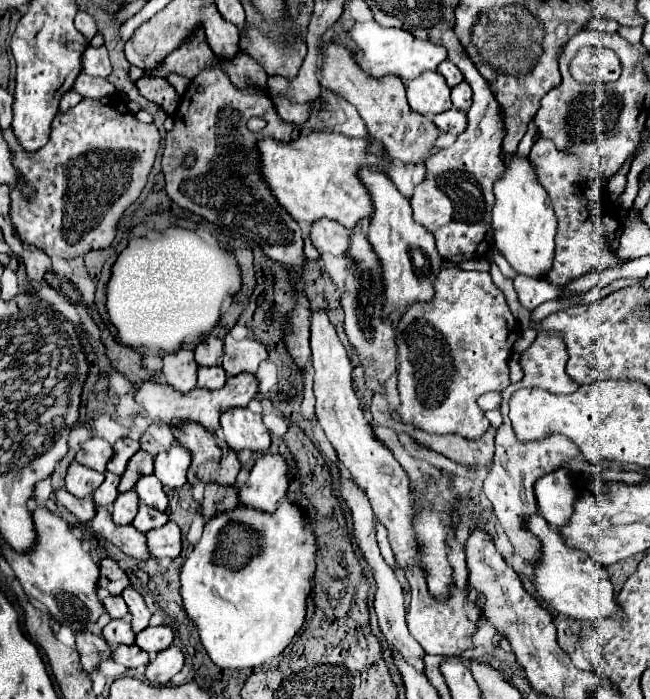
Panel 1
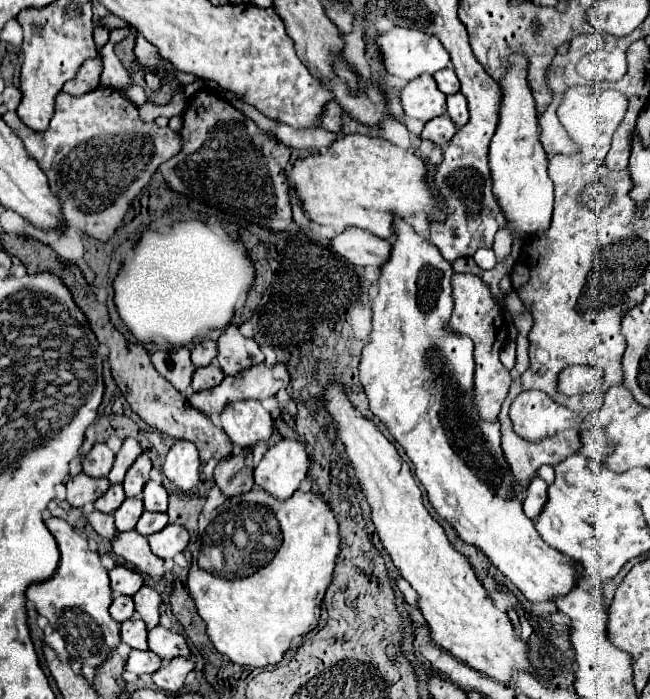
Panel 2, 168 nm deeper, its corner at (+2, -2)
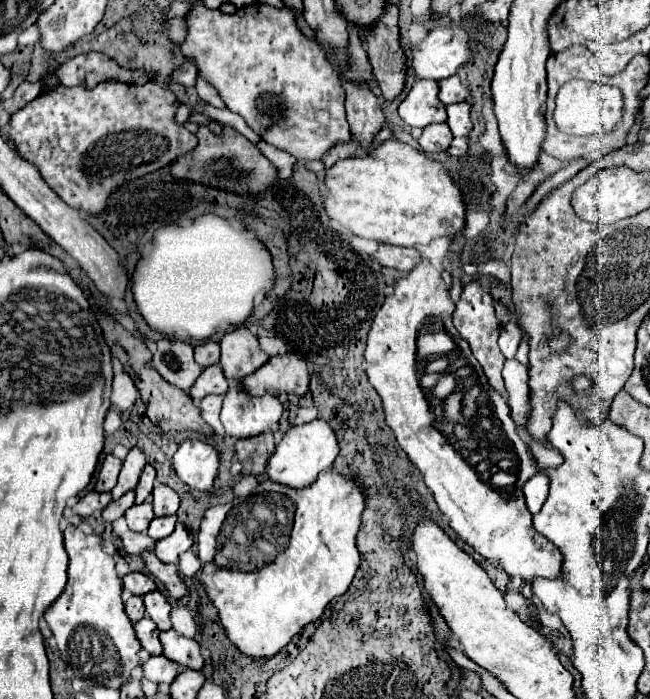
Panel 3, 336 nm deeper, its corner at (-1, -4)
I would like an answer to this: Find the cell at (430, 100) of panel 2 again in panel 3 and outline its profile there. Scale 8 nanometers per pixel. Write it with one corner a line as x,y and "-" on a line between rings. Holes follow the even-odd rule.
417,80
405,100
399,104
399,116
413,128
425,128
433,122
445,122
445,106
437,98
435,80

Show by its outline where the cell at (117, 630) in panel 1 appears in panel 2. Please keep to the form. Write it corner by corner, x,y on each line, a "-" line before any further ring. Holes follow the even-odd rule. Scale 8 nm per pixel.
130,618
126,622
120,624
120,634
122,634
122,642
130,644
132,648
138,650
148,650
148,630
146,624
140,618

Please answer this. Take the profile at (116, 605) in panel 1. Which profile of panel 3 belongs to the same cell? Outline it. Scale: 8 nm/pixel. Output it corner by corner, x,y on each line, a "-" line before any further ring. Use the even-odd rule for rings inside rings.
131,596
125,602
125,612
129,616
131,622
139,622
145,616
145,606
143,606
143,598
141,596

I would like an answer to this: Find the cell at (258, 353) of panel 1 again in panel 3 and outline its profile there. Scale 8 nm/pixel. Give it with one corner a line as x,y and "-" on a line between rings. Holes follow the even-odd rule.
239,326
221,340
221,368
227,380
243,380
261,368
269,356
261,350
249,328

